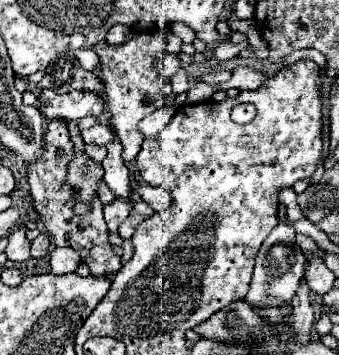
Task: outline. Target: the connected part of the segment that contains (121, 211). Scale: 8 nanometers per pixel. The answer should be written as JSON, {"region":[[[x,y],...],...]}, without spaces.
{"region":[[[113,200],[105,206],[105,222],[109,226],[109,232],[117,232],[119,224],[129,216],[133,204],[127,204],[127,200]]]}

